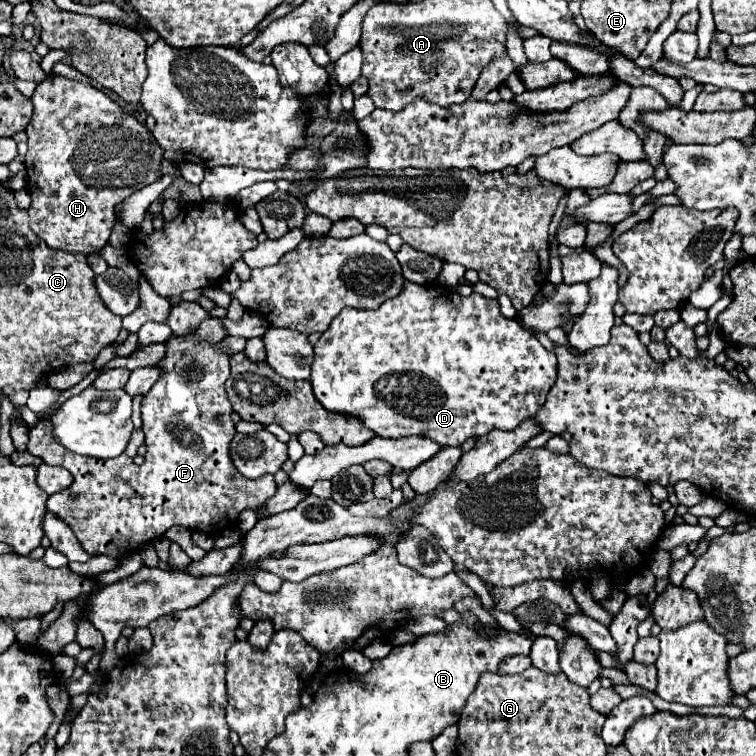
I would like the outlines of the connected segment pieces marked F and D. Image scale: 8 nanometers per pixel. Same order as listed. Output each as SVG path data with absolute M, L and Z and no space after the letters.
M211 317L205 319L199 327L195 327L195 331L181 337L171 335L165 341L165 357L157 363L163 375L157 379L151 391L143 395L141 401L143 433L147 445L143 465L135 465L133 459L125 453L105 461L75 455L51 437L51 423L47 419L43 419L37 427L29 431L27 451L43 461L51 461L51 465L65 467L75 477L67 489L47 499L47 509L59 515L75 531L75 537L89 555L109 555L121 559L123 555L141 549L145 543L155 541L173 525L183 525L191 531L215 535L225 527L235 525L243 509L251 507L253 511L259 511L259 505L263 505L271 495L275 495L277 485L273 475L263 475L259 479L243 479L243 475L235 471L235 465L229 457L229 443L235 435L235 423L231 421L233 407L225 391L231 355L221 347L221 341L227 337L229 333L225 331L223 321Z
M405 281L403 291L395 299L387 299L379 309L373 311L359 311L353 307L345 307L333 321L331 329L327 329L321 339L315 345L315 361L311 367L311 385L317 401L333 413L343 413L343 415L353 415L363 421L367 429L371 429L375 435L383 439L399 439L399 437L409 437L409 435L425 435L431 437L433 441L441 443L443 447L459 447L465 439L469 437L483 437L493 429L501 431L513 431L523 419L533 417L545 403L549 389L553 387L557 377L557 355L547 351L535 335L527 333L521 329L521 325L515 319L507 319L499 311L497 299L487 299L483 295L469 295L463 297L455 289L445 287L441 283L427 283L427 285L417 285L411 281Z

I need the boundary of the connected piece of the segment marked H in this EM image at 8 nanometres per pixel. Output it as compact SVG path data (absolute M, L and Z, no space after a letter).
M51 75L51 79L45 79L43 83L37 85L33 97L31 97L33 105L35 105L35 115L27 127L27 135L29 135L29 153L25 155L25 167L27 167L27 189L31 193L31 207L29 207L29 227L35 231L35 235L39 235L51 249L63 249L63 251L71 251L71 253L97 253L99 249L103 249L109 241L111 229L117 221L115 217L115 205L125 201L131 193L135 193L137 189L151 185L155 181L161 179L161 161L163 161L163 149L159 147L159 143L155 143L155 137L151 135L151 131L139 123L131 113L127 113L123 107L117 105L117 101L113 101L113 97L109 97L105 91L101 91L99 87L93 87L89 83L79 83L61 75Z

